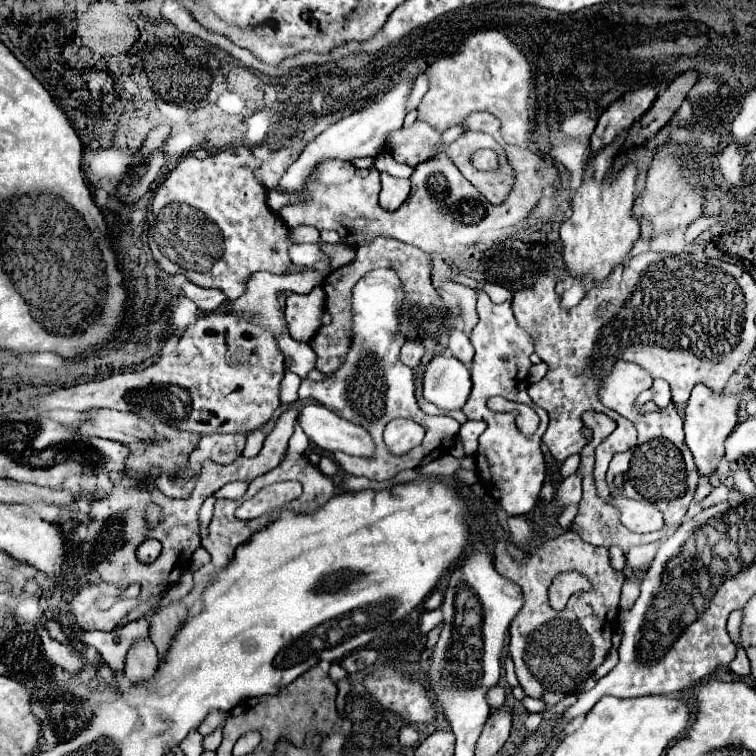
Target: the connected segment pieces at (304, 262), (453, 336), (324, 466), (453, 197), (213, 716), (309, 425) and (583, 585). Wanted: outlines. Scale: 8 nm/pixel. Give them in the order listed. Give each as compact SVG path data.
M292 245L290 247L290 259L296 267L312 267L318 257L324 257L324 253L318 249L318 245Z
M452 329L452 331L450 331L448 349L450 349L450 353L452 353L458 361L462 361L464 365L470 365L470 361L472 361L472 357L474 357L474 349L472 349L468 337L464 335L464 331L460 331L460 329Z
M322 455L320 463L318 463L318 469L320 469L326 477L334 477L334 475L338 475L338 465L336 465L328 455Z
M472 113L466 121L462 121L462 125L466 125L472 131L484 131L490 133L504 149L506 153L512 153L512 167L516 169L516 189L510 193L510 197L502 203L502 205L492 205L460 171L458 167L444 155L438 153L436 157L432 157L426 163L420 163L414 173L410 177L411 191L408 201L402 205L402 209L398 211L386 211L380 207L378 203L378 169L356 169L352 167L348 161L340 161L340 159L326 159L320 165L316 165L316 169L310 173L306 185L302 191L296 191L296 195L302 195L300 201L288 203L284 205L278 215L282 217L282 221L288 227L298 227L298 225L312 225L318 231L322 229L334 229L340 233L342 243L346 245L360 245L362 241L370 241L376 235L386 235L392 239L398 239L402 243L420 247L426 253L440 253L444 249L456 247L456 245L474 245L482 233L486 231L494 231L494 229L504 229L504 227L512 227L520 221L524 221L532 209L538 205L538 201L544 197L544 183L546 187L556 187L560 183L558 177L558 169L552 165L552 161L546 159L546 165L542 161L542 157L530 149L520 149L520 147L512 147L508 143L504 143L502 135L500 135L500 121L490 115L490 113Z
M214 711L214 713L210 713L210 717L198 727L198 731L200 731L202 735L210 735L210 733L214 733L218 727L222 727L222 725L226 723L226 719L228 719L228 713Z
M306 405L298 415L298 423L302 431L306 431L308 439L328 453L344 451L348 455L364 457L370 457L374 453L372 437L360 425L338 417L324 405Z
M562 573L550 585L550 591L548 591L550 607L556 611L562 611L574 593L582 593L590 589L592 589L592 583L590 579L584 577L584 573Z

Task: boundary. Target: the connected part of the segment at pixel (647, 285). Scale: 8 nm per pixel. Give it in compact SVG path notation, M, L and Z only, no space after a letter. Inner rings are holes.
M644 253L636 255L622 267L620 283L614 279L598 281L590 287L582 303L574 309L566 311L560 305L560 295L556 293L556 275L552 273L552 265L544 265L538 273L534 285L526 291L514 293L512 307L514 315L531 335L536 337L536 353L548 365L548 373L542 381L532 383L528 395L538 407L544 407L550 415L548 429L544 433L544 443L548 445L552 457L556 461L564 461L566 457L580 453L580 417L584 411L600 411L610 419L618 421L618 413L606 409L598 397L596 389L602 385L606 373L610 373L616 359L626 359L642 365L654 379L666 379L672 387L672 403L678 409L684 409L692 387L698 381L704 381L712 391L722 391L730 375L738 369L742 361L740 341L746 339L746 327L730 327L730 293L720 293L714 283L710 287L710 259L696 259L690 255L666 255L666 253ZM608 301L610 307L606 313L598 315L598 305Z

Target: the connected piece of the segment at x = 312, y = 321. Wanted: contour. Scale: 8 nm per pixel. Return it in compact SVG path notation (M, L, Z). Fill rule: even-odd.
M314 287L308 295L288 295L286 299L286 321L290 335L298 341L310 341L320 327L324 313L324 291Z

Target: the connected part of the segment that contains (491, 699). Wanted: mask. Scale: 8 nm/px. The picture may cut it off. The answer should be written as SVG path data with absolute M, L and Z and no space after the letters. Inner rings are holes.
M496 685L488 691L486 699L491 708L498 709L503 706L506 700L506 691L502 686Z

